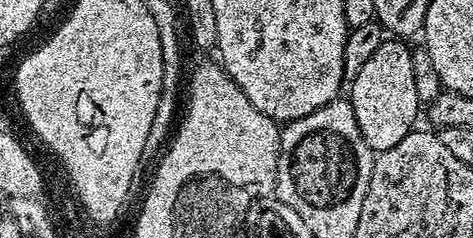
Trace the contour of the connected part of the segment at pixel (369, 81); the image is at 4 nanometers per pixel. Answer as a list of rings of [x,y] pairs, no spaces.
[[[385,40],[382,48],[378,48],[366,64],[362,64],[362,72],[358,72],[358,76],[350,82],[354,120],[358,120],[362,140],[373,152],[394,148],[398,140],[411,134],[417,125],[416,113],[422,110],[421,100],[414,88],[412,50],[408,45],[404,40]]]

